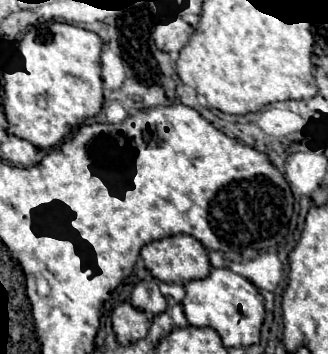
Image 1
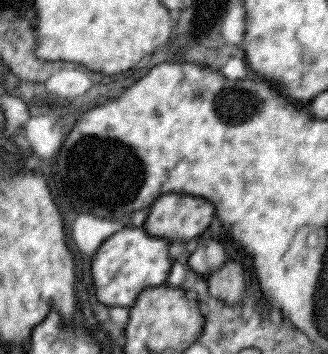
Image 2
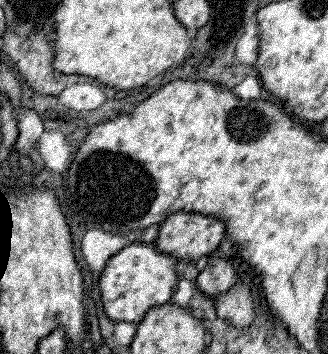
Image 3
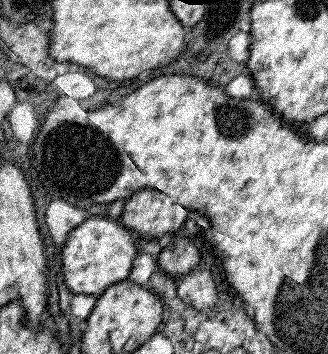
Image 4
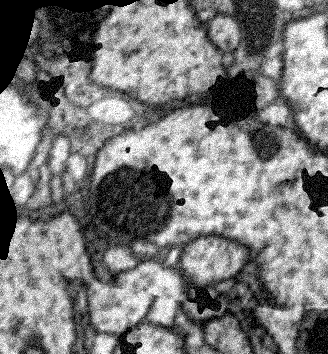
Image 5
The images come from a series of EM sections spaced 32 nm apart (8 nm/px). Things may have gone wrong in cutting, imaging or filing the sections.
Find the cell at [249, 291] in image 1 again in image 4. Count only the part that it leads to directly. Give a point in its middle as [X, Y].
[99, 253]

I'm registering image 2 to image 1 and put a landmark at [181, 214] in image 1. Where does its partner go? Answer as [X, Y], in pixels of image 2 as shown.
[171, 172]

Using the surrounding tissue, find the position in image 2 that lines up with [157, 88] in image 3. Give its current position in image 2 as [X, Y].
[143, 72]

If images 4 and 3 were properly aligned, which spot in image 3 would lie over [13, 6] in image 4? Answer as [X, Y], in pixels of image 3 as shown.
[18, 21]

